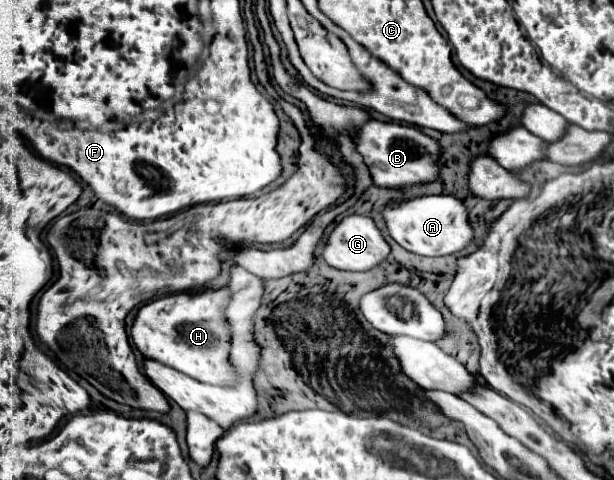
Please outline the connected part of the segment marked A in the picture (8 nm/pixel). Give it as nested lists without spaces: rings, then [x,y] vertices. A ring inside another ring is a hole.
[[[423,196],[383,210],[391,238],[405,250],[421,256],[447,256],[463,250],[473,238],[473,226],[463,200],[455,196]]]

